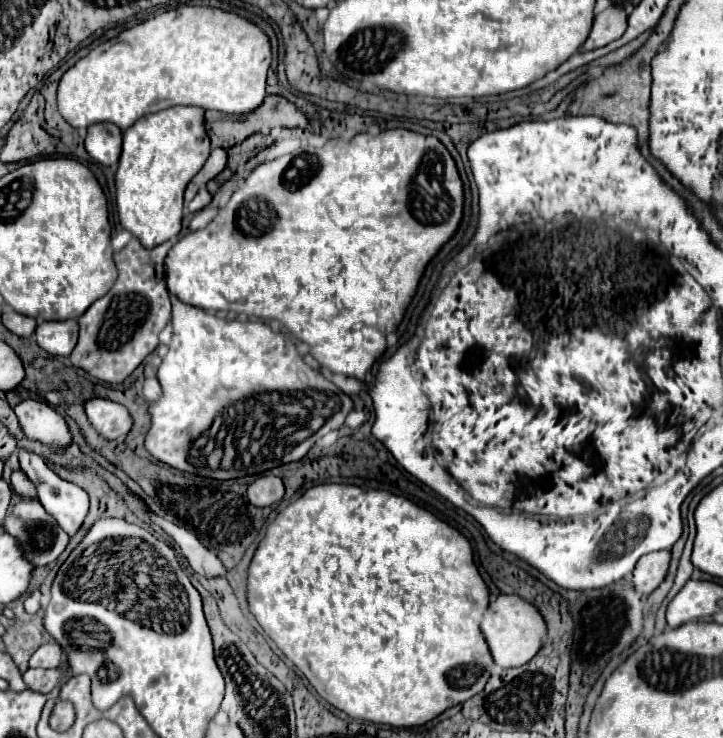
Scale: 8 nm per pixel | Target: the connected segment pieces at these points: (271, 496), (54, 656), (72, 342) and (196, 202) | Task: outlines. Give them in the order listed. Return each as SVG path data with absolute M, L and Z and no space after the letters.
M264 475L248 485L248 501L256 507L268 507L284 497L284 483L280 477Z
M50 641L50 643L42 645L42 647L32 655L30 667L44 667L44 669L48 669L48 667L58 667L60 661L62 661L62 649L60 649L54 641Z
M44 321L36 327L36 343L50 355L68 357L76 347L78 323L68 321Z
M200 189L200 193L196 193L196 197L188 203L188 211L190 213L196 213L196 211L204 209L210 203L210 199L212 199L212 195L206 189Z

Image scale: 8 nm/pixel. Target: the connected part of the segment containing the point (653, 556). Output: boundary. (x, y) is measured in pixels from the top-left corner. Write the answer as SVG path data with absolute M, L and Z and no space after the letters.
M656 551L640 557L632 577L632 585L636 593L650 595L664 581L668 563L670 563L670 551Z

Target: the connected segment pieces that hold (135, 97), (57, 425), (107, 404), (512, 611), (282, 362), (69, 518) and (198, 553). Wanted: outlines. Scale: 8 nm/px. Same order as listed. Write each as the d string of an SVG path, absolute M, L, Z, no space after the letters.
M180 5L132 29L126 29L118 37L92 49L84 59L80 59L62 75L56 101L64 121L80 131L94 123L114 123L126 131L140 117L176 105L200 107L204 111L216 109L224 115L238 117L262 105L266 97L266 71L270 67L270 59L270 41L254 23L212 7Z
M26 399L14 407L14 413L20 421L24 435L30 441L54 447L56 451L64 451L70 447L72 437L68 433L68 425L64 417L56 413L50 405Z
M88 399L84 409L92 427L98 431L100 437L108 441L124 437L132 427L132 419L126 407L122 407L120 403L108 399Z
M508 594L491 596L480 629L484 633L492 659L498 667L522 667L524 663L528 663L540 649L542 637L546 633L540 613L532 605L528 605L524 599Z
M172 297L172 329L170 351L158 367L162 395L150 403L150 429L144 439L144 449L178 471L210 479L262 475L284 463L300 461L316 439L340 429L354 407L346 393L302 361L294 343L286 343L282 333L274 333L260 321L240 323L218 319L212 313L184 305Z
M22 451L20 453L20 467L22 471L32 479L32 483L36 485L36 493L38 493L38 501L44 505L44 509L58 521L58 525L68 533L68 535L74 535L86 513L88 513L88 493L84 489L80 489L78 485L70 483L70 481L64 481L60 479L52 469L50 465L46 465L44 459L40 459L38 455L34 453L28 453L28 451Z
M144 505L144 511L146 515L150 517L150 521L160 527L166 535L170 535L174 539L174 543L180 547L182 555L188 559L190 567L198 573L198 575L206 575L206 577L212 577L212 575L224 575L224 567L220 563L220 559L208 551L194 533L190 533L188 529L180 527L180 525L174 525L162 517L158 517L154 511L150 511L146 505Z

